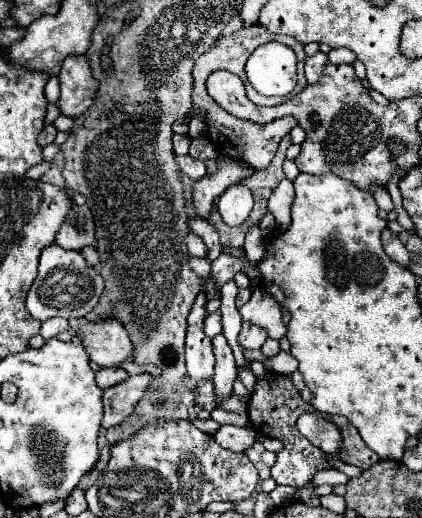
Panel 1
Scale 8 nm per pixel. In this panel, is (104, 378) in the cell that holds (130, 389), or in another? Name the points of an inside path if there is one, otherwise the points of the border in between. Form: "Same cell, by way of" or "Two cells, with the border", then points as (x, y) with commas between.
Two cells, with the border (104, 391), (107, 388), (110, 388), (111, 386), (115, 386), (115, 384), (118, 384), (119, 382), (124, 382), (130, 376)

